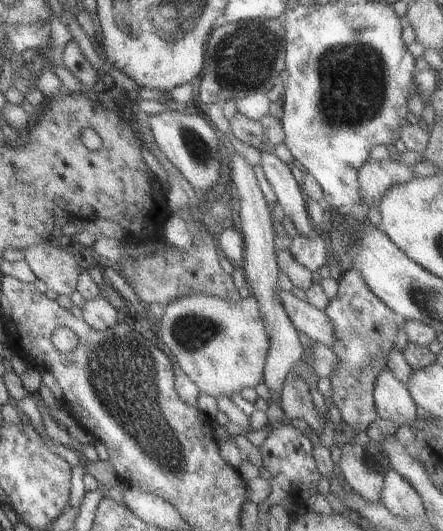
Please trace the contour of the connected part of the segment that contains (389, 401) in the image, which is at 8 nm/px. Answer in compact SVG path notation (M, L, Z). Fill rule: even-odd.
M388 368L378 373L372 394L375 413L380 419L395 422L398 427L410 427L417 418L416 406L406 387L394 378Z

